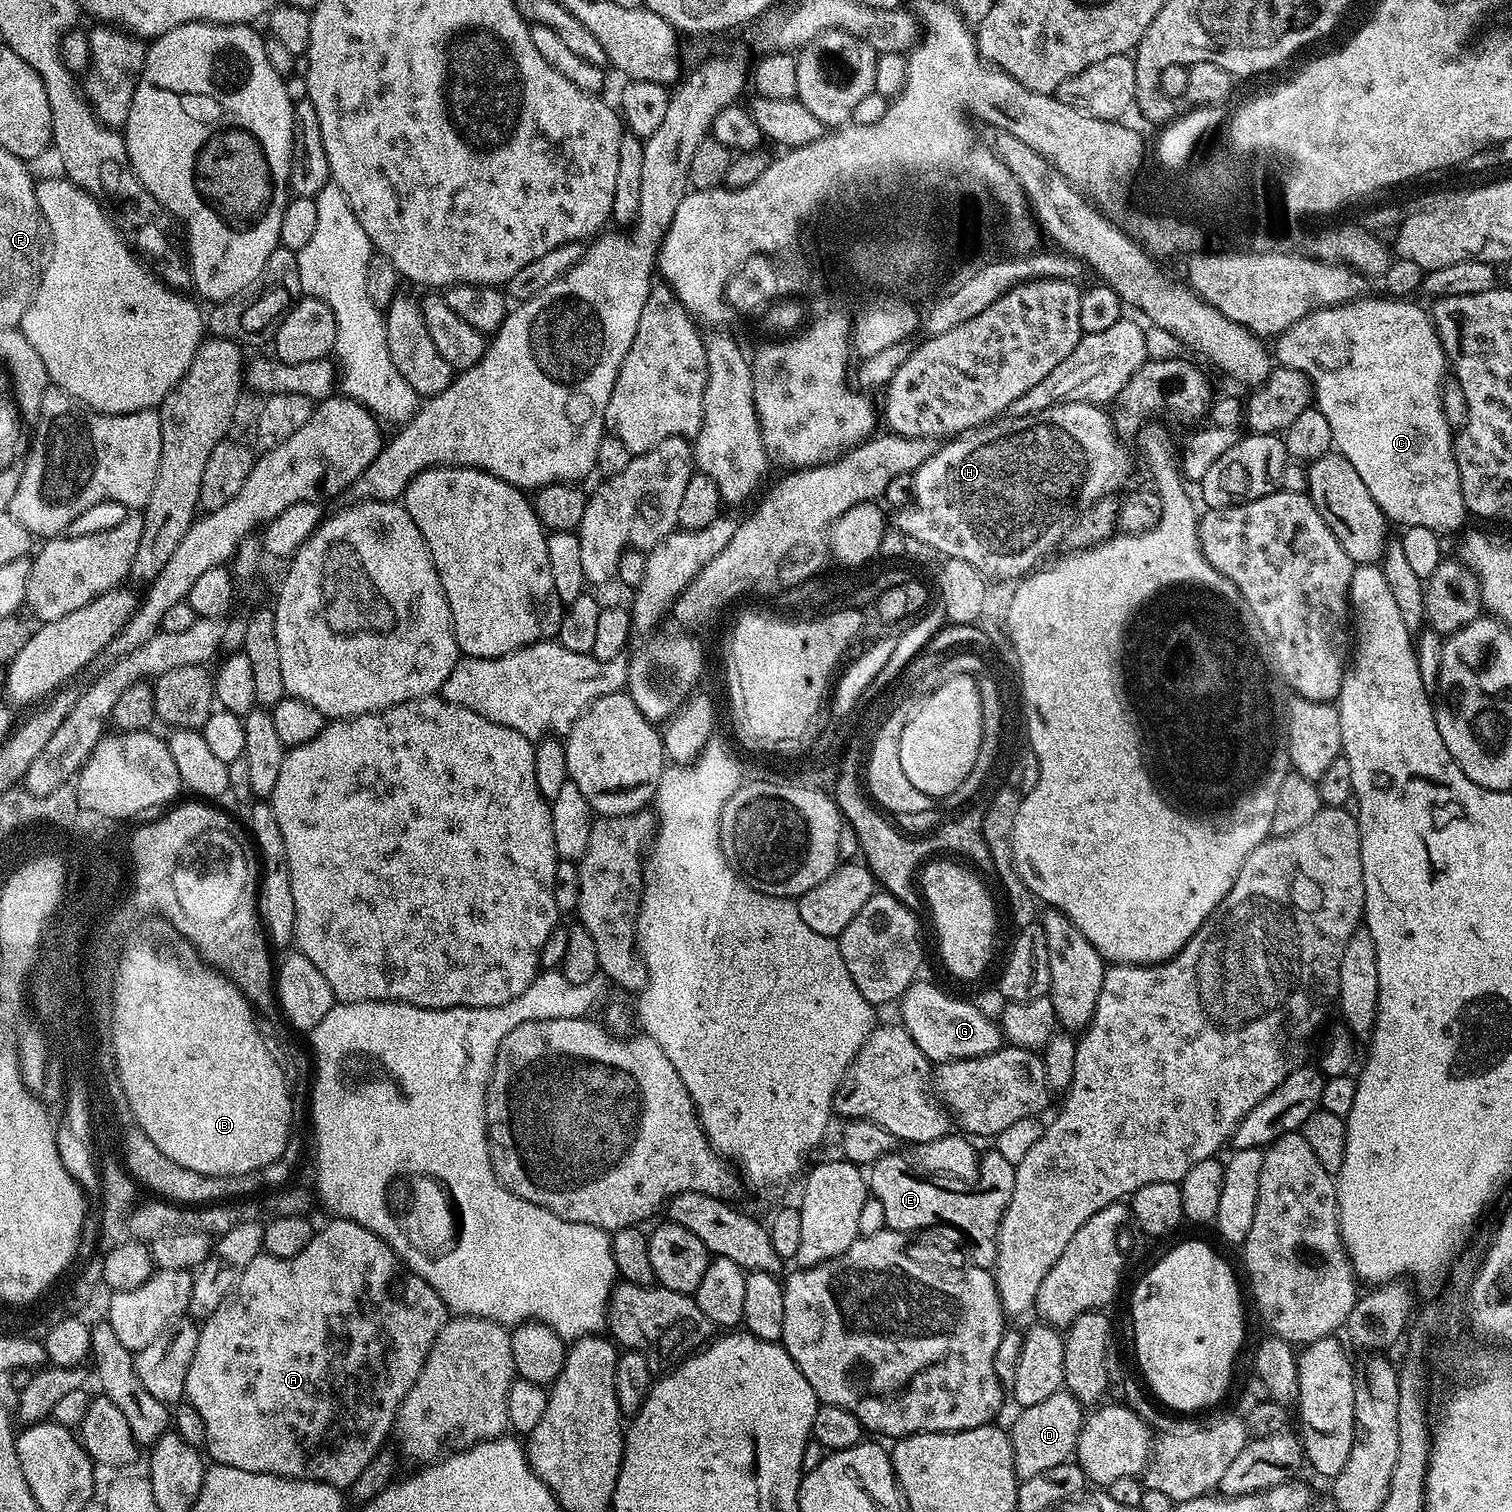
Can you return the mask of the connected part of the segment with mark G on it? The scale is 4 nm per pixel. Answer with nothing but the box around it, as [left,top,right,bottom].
[898,978,1002,1062]

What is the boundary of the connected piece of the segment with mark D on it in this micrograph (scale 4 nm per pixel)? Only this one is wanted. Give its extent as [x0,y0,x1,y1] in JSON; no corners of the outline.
[1010,1390,1086,1480]

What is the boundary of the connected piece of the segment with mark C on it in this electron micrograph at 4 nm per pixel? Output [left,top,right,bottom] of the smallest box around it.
[1275,298,1466,534]

